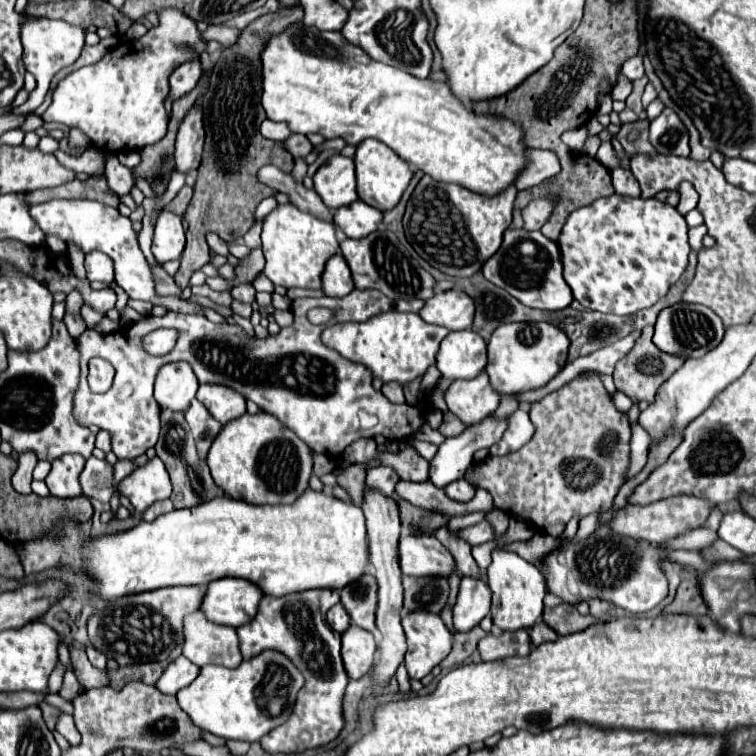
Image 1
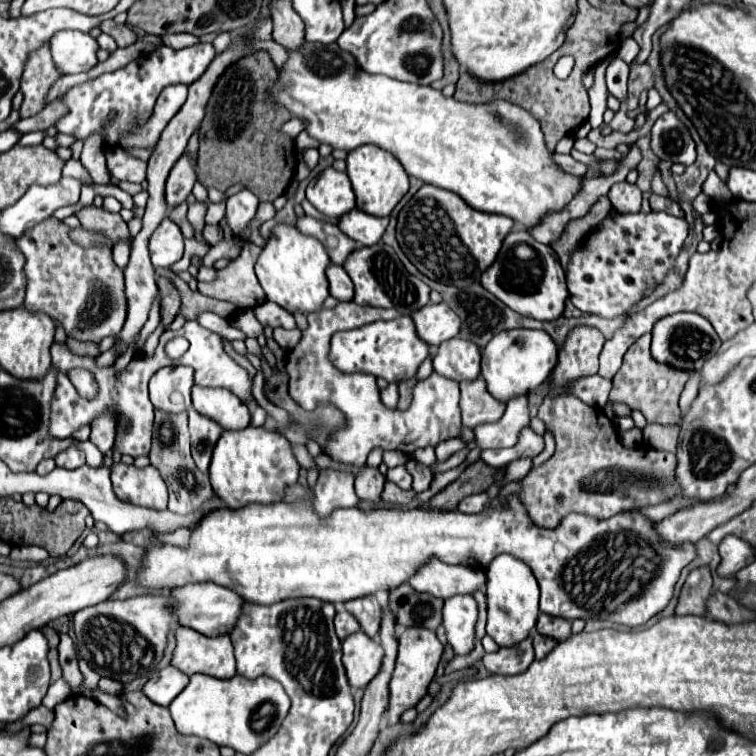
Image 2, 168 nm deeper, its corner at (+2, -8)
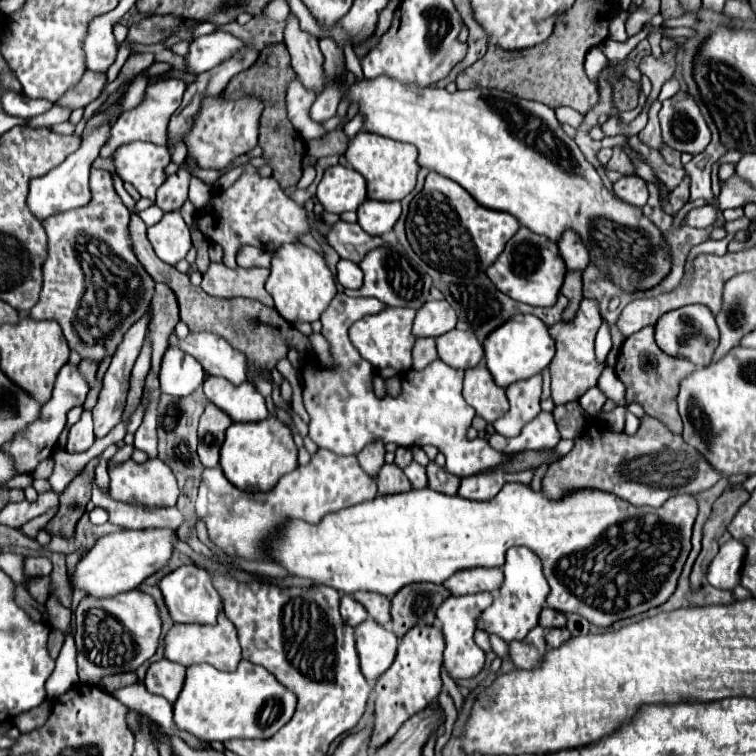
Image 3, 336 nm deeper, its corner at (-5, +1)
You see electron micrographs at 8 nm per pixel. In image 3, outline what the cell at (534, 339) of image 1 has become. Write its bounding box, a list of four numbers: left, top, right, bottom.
[484,315,556,387]

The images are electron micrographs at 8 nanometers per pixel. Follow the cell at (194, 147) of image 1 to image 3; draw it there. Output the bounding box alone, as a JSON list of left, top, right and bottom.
[156,165,192,213]

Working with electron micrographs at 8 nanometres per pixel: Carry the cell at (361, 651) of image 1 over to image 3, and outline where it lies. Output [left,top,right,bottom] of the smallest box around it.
[354,619,398,681]

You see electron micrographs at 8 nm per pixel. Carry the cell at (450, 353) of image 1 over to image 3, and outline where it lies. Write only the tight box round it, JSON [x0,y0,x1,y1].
[436,329,484,369]

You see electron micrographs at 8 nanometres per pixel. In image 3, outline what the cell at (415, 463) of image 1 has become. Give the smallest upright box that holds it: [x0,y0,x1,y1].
[426,461,460,495]

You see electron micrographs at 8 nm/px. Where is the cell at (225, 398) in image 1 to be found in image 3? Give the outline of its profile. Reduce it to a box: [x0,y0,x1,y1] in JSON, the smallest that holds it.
[204,377,268,421]

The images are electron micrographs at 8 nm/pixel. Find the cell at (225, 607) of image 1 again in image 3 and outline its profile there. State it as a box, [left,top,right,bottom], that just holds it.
[160,565,224,625]

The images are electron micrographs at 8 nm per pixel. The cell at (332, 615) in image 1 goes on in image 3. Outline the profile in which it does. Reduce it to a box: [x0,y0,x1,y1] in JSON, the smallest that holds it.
[340,595,368,627]

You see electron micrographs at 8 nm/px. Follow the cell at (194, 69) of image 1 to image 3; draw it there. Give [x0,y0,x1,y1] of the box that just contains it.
[100,77,186,157]

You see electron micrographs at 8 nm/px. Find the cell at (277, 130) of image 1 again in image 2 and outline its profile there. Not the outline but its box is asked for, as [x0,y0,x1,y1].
[283,118,305,138]

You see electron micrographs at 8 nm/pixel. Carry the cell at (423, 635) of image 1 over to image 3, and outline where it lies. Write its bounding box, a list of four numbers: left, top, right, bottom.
[372,625,444,747]

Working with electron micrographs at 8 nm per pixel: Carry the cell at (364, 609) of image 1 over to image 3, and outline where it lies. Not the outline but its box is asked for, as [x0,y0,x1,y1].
[352,591,390,625]

